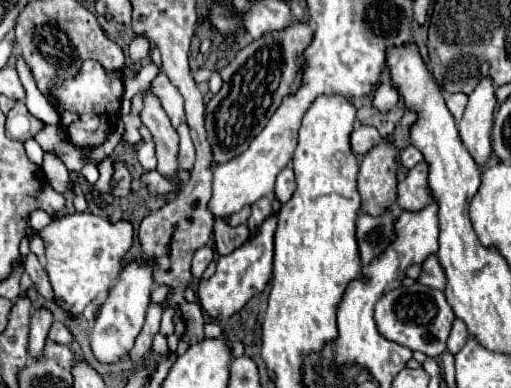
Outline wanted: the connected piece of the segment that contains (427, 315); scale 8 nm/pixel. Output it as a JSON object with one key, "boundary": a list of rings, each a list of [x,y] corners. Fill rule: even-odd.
{"boundary":[[[415,282],[409,288],[397,288],[385,294],[377,306],[375,306],[375,322],[379,332],[401,346],[407,346],[411,350],[419,350],[425,356],[439,356],[445,352],[445,342],[451,332],[451,324],[455,320],[453,310],[449,308],[445,294],[441,290],[425,288],[423,284]]]}

